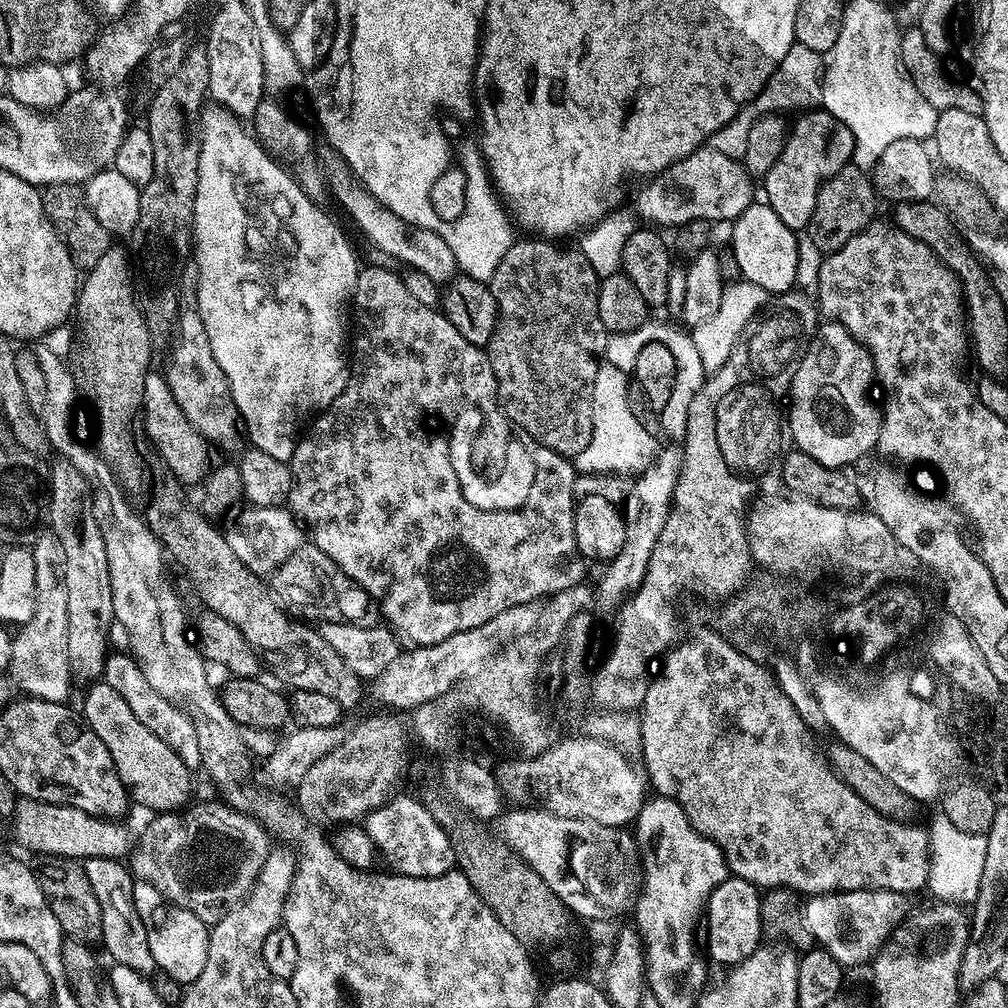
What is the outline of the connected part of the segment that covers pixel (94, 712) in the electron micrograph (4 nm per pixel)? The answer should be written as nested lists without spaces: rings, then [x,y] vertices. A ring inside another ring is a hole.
[[[96,682],[89,688],[92,689],[84,698],[82,719],[91,726],[94,734],[98,734],[98,738],[102,738],[102,742],[106,742],[106,748],[114,758],[116,772],[131,799],[135,803],[137,800],[144,808],[153,808],[151,811],[156,814],[183,809],[189,803],[188,795],[192,792],[193,773],[186,762],[182,762],[182,758],[178,758],[178,754],[174,754],[174,750],[170,750],[158,734],[153,734],[148,727],[142,726],[142,722],[138,722],[138,718],[134,718],[130,706],[126,706],[126,698],[122,698],[114,686]]]

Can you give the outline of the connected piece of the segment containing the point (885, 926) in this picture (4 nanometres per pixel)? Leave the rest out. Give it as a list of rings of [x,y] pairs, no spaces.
[[[863,888],[853,892],[825,892],[812,894],[803,901],[802,915],[804,931],[812,935],[819,947],[828,951],[842,966],[848,964],[864,964],[876,959],[881,949],[888,944],[890,937],[901,927],[904,915],[908,912],[909,897],[903,892],[876,892],[873,888]]]

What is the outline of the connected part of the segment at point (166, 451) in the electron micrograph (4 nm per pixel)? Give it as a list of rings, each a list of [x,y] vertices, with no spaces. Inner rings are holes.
[[[152,370],[148,373],[144,383],[144,406],[142,410],[142,426],[148,430],[148,436],[152,439],[157,454],[164,459],[165,466],[177,476],[173,476],[177,481],[184,482],[188,472],[204,474],[209,471],[210,465],[213,463],[213,461],[211,462],[212,456],[208,453],[210,441],[196,427],[191,417],[185,412],[183,405],[176,400],[167,379],[159,371]]]

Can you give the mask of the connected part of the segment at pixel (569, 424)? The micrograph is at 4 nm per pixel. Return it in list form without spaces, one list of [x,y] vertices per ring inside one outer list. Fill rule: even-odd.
[[[544,238],[524,239],[528,240],[517,239],[506,250],[506,254],[502,254],[502,262],[498,262],[490,281],[496,303],[496,329],[486,345],[488,361],[492,367],[491,379],[496,380],[496,396],[500,399],[505,414],[525,432],[525,437],[531,438],[542,447],[556,451],[560,456],[575,458],[578,454],[582,454],[582,450],[586,450],[586,446],[590,446],[590,434],[594,434],[594,402],[592,401],[594,374],[598,374],[610,335],[602,326],[602,318],[598,318],[598,290],[602,278],[595,272],[594,266],[581,250],[571,252],[568,248],[559,248],[556,245],[559,243],[549,242]],[[524,344],[540,344],[540,348],[532,348],[532,352],[536,352],[536,356],[532,356],[532,368],[536,368],[536,372],[524,372]]]

